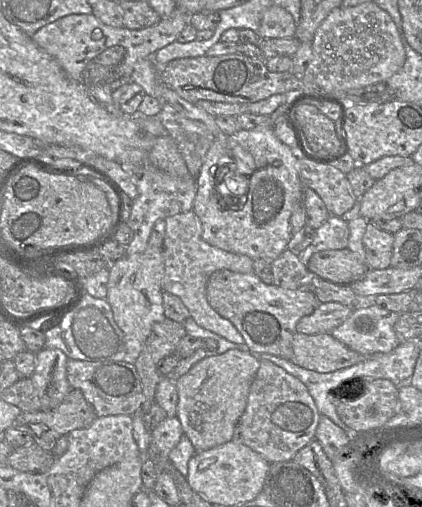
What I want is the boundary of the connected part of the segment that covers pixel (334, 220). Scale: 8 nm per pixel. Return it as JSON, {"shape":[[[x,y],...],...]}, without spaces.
{"shape":[[[330,215],[322,226],[315,229],[313,241],[299,253],[299,259],[307,266],[309,258],[318,251],[346,248],[348,238],[347,222],[340,217]]]}

